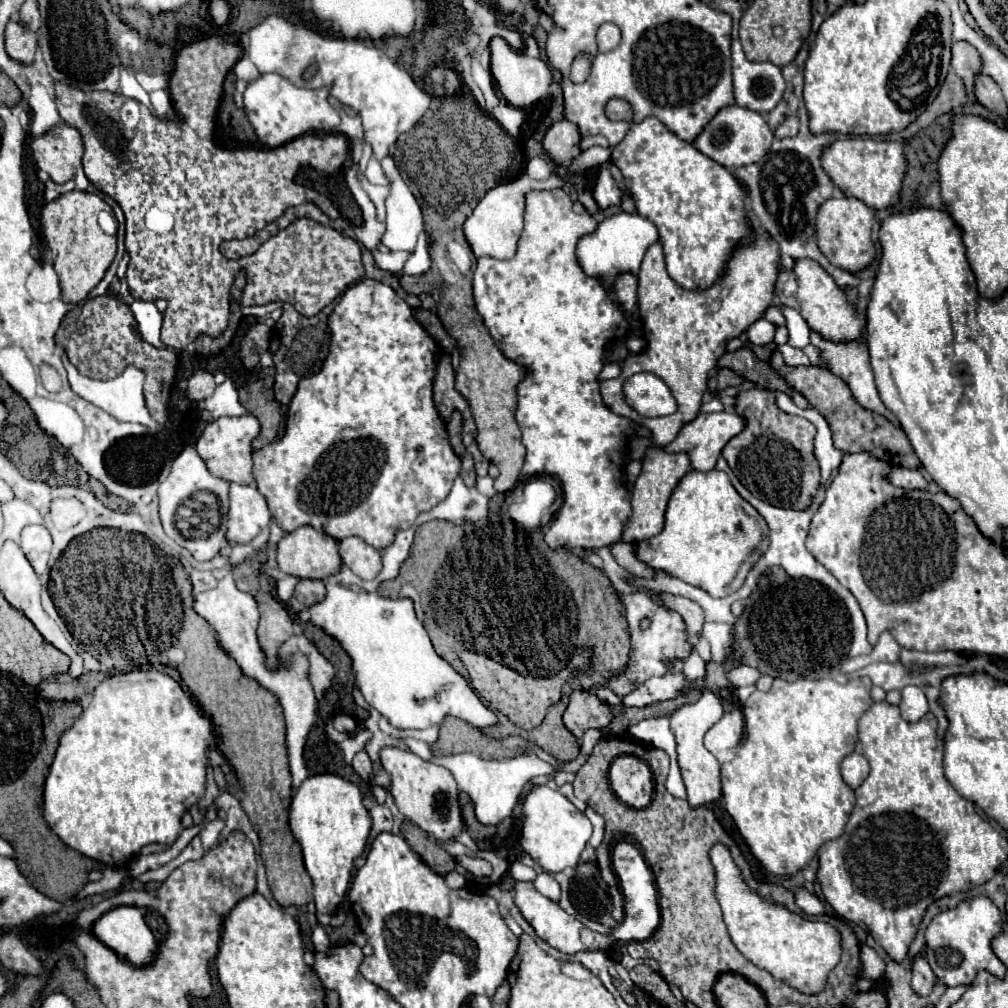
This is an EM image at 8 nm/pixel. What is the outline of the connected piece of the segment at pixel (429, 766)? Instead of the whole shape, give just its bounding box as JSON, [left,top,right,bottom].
[380,746,464,840]

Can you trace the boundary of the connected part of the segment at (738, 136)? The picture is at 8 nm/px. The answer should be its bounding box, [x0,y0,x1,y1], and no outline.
[692,104,774,170]

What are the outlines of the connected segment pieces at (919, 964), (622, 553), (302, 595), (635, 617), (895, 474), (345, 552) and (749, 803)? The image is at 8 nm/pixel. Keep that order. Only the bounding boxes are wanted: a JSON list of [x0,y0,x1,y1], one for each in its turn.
[[912,952,936,996],[610,542,652,578],[290,580,326,612],[608,592,688,694],[888,466,928,490],[338,536,380,580],[704,676,872,874]]

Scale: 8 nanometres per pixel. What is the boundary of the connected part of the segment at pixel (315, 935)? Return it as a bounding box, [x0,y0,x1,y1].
[312,924,330,952]

